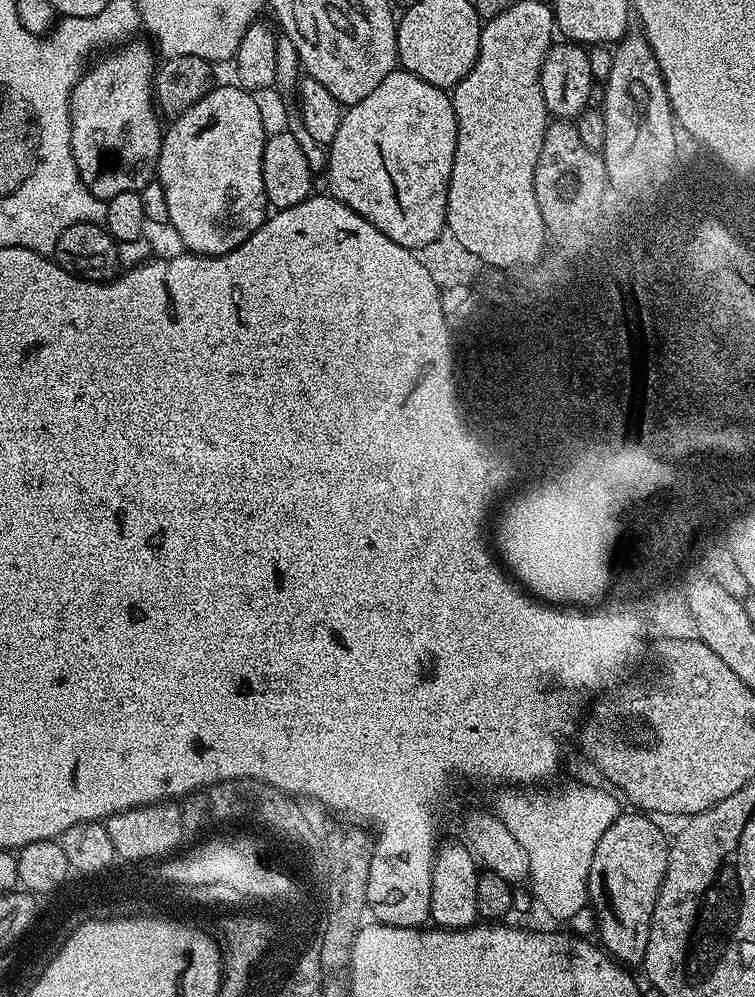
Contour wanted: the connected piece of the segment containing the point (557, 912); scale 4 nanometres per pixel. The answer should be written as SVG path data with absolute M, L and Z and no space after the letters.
M572 784L552 792L540 791L544 790L516 791L510 788L501 791L504 793L499 796L494 808L526 854L529 862L528 882L529 885L532 884L537 900L548 915L561 922L567 922L578 910L587 907L589 903L588 880L594 851L597 850L599 839L620 815L622 806L619 806L619 799L611 791L608 793L586 784Z

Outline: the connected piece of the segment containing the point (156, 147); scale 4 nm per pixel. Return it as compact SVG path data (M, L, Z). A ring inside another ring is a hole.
M133 38L105 51L100 57L101 60L94 66L92 64L73 86L68 113L72 123L70 146L80 180L90 190L90 194L107 201L114 198L114 194L139 193L153 183L164 138L162 124L160 128L161 117L158 115L156 101L152 99L152 81L156 79L158 67L158 56L153 45L148 42L143 44L140 38Z

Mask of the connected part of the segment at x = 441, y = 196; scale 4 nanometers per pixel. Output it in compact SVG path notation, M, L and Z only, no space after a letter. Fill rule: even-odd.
M394 70L390 74L386 74L386 78L382 78L382 82L378 82L378 86L374 86L374 90L370 90L370 94L366 94L366 98L362 98L362 102L347 105L346 111L340 118L338 134L334 134L332 143L327 145L326 151L327 191L335 200L341 200L343 204L350 206L350 210L362 214L362 218L366 218L366 222L370 222L370 226L378 226L378 230L382 230L382 234L386 234L386 238L390 238L390 242L398 242L398 246L417 250L444 234L442 224L448 219L448 183L453 176L453 168L456 164L456 115L452 97L445 89L434 86L403 70Z

